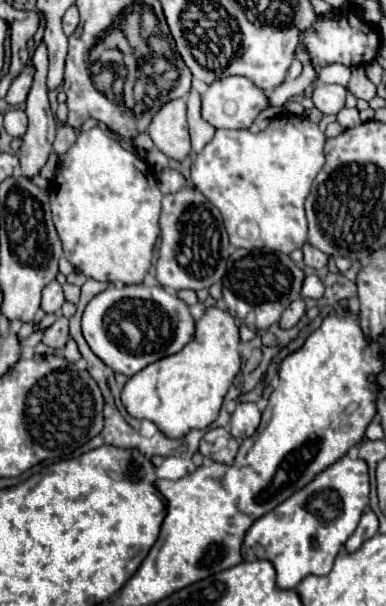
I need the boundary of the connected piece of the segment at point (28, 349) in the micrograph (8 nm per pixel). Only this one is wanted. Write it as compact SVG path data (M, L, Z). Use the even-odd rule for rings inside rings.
M42 331L33 332L27 339L21 341L21 356L23 358L31 358L35 355L34 349L37 343L40 343L42 336Z

